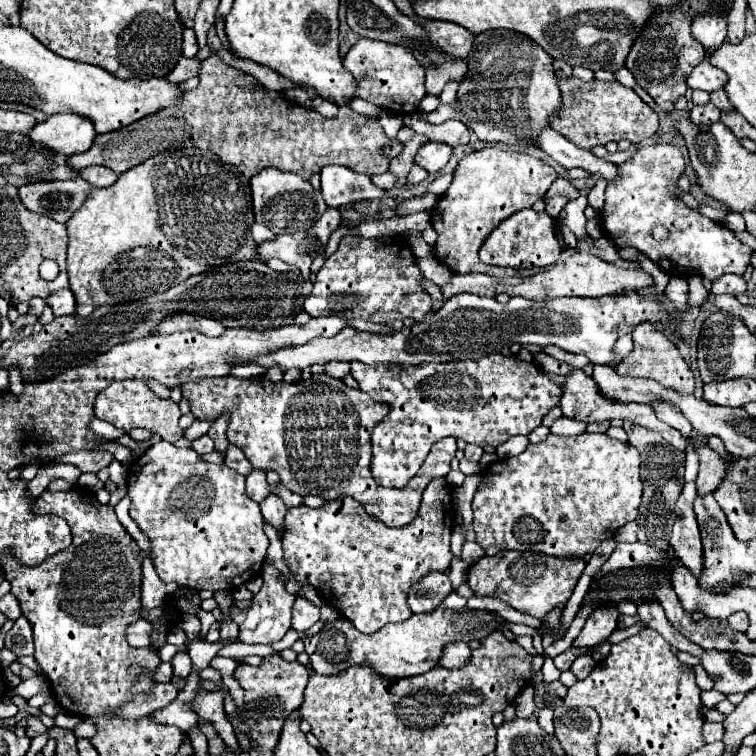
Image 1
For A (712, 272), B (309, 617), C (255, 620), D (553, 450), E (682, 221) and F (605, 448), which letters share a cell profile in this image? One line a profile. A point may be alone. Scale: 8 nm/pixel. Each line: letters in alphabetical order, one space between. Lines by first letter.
A E
B
C
D F

